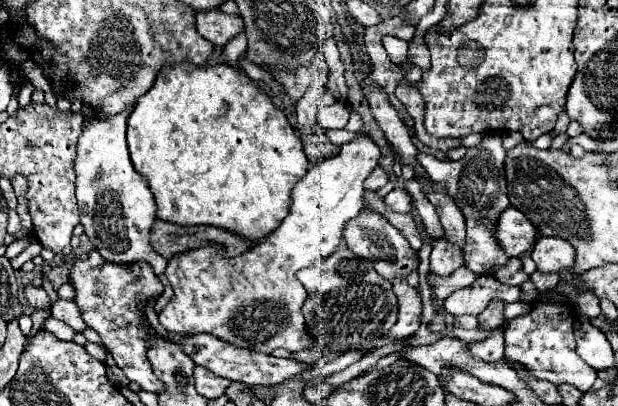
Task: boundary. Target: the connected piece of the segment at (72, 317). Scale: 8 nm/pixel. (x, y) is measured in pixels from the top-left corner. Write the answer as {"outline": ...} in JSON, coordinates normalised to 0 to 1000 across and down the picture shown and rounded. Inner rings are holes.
{"outline":[[[92,734],[83,754],[83,778],[102,788],[105,798],[112,798],[118,813],[131,818],[138,813],[138,793],[131,788],[131,764],[125,759],[121,739],[105,739],[105,734]]]}

